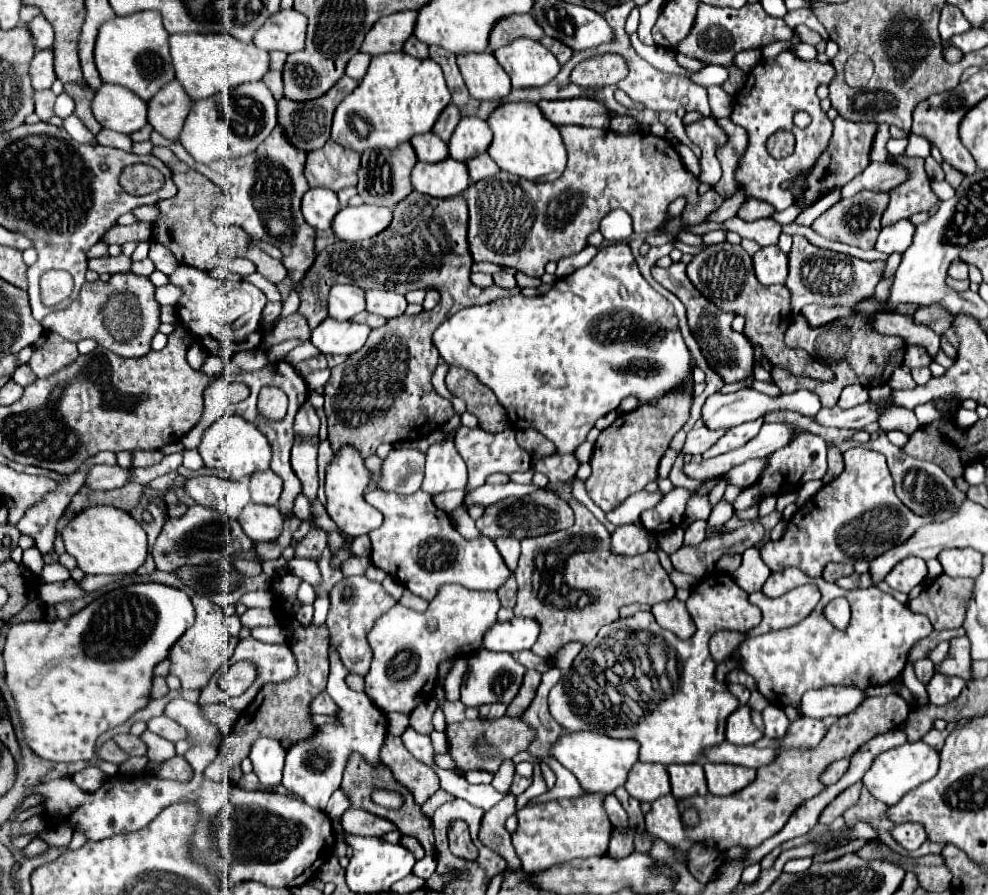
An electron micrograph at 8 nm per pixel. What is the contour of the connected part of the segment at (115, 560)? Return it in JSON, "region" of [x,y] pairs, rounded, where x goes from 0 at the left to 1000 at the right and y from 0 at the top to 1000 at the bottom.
{"region":[[[94,564],[78,573],[62,596],[66,613],[78,625],[78,634],[88,642],[129,642],[139,638],[149,625],[149,596],[124,569]]]}

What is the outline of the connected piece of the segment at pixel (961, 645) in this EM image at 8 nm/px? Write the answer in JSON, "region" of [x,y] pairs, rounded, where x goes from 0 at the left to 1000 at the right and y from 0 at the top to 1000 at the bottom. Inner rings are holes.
{"region":[[[969,712],[963,714],[963,725],[961,732],[954,741],[946,743],[948,750],[969,754],[975,759],[983,756],[983,718],[979,712]]]}

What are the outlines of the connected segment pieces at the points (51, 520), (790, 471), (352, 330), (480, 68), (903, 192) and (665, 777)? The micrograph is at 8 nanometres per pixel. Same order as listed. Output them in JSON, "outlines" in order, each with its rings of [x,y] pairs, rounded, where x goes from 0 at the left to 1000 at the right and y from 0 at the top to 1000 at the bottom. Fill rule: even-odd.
{"outlines":[[[[106,504],[88,513],[78,528],[68,531],[66,537],[60,537],[60,546],[56,546],[56,551],[50,551],[44,560],[39,560],[39,564],[33,564],[17,584],[17,591],[35,604],[35,611],[41,616],[41,620],[54,616],[60,578],[64,575],[66,566],[72,562],[72,555],[86,540],[90,524],[100,517],[116,520],[118,508],[115,505]]],[[[811,479],[811,484],[805,486],[799,497],[795,497],[795,499],[786,502],[784,506],[776,508],[774,524],[770,526],[768,535],[762,542],[758,542],[756,546],[752,546],[748,551],[748,555],[744,558],[744,569],[746,571],[758,569],[774,555],[790,553],[790,551],[797,551],[797,549],[807,549],[807,544],[815,542],[817,537],[831,535],[835,528],[837,528],[837,497],[835,497],[833,488]]],[[[329,356],[319,370],[317,370],[317,385],[325,394],[337,394],[337,397],[357,397],[361,394],[371,377],[376,372],[373,363],[363,361],[345,361],[339,356]]],[[[497,57],[463,64],[463,73],[477,108],[485,113],[505,113],[517,104],[517,91]]],[[[908,175],[902,180],[916,187],[918,200],[900,213],[900,229],[892,242],[892,254],[906,251],[910,245],[926,238],[938,238],[950,225],[942,211],[942,200],[936,193],[936,178]]],[[[643,853],[633,875],[633,882],[645,895],[661,897],[667,891],[679,886],[677,864],[667,853]]]]}

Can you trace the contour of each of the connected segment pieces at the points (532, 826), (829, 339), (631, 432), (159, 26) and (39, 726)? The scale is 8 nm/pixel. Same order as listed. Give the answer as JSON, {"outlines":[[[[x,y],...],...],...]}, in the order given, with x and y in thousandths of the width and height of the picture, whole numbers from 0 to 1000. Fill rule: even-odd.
{"outlines":[[[[596,886],[592,891],[584,893],[560,893],[554,897],[541,897],[533,899],[523,906],[525,924],[519,931],[519,944],[521,951],[529,964],[529,973],[539,971],[552,971],[554,966],[562,966],[562,962],[578,962],[582,958],[600,958],[600,955],[612,955],[616,946],[616,915],[610,904],[610,891],[608,886]]],[[[884,332],[873,334],[873,339],[869,339],[865,343],[865,347],[869,350],[867,354],[861,356],[847,356],[841,359],[833,365],[821,365],[813,352],[805,352],[797,372],[795,372],[795,381],[799,388],[809,388],[815,390],[817,394],[821,394],[825,401],[829,401],[831,406],[835,406],[843,417],[845,417],[845,426],[841,428],[831,428],[825,423],[815,423],[815,421],[797,421],[797,417],[788,410],[782,410],[780,421],[782,426],[788,430],[790,439],[803,439],[809,435],[817,435],[823,437],[831,444],[831,453],[833,455],[843,455],[849,446],[849,439],[853,437],[853,432],[869,428],[873,432],[890,432],[894,428],[898,428],[904,419],[904,415],[914,406],[914,394],[916,394],[916,381],[912,377],[898,377],[898,374],[890,374],[882,368],[882,363],[876,359],[876,354],[880,350],[886,347],[894,347],[894,339],[888,339]]],[[[695,435],[695,439],[677,439],[671,444],[671,448],[667,448],[665,455],[651,453],[639,461],[631,461],[620,470],[618,477],[608,482],[596,515],[600,528],[592,537],[594,553],[604,566],[618,571],[624,562],[649,549],[657,537],[663,537],[669,508],[677,499],[679,488],[693,475],[697,466],[699,446],[699,435]]],[[[145,12],[104,26],[96,48],[96,73],[106,93],[124,95],[145,113],[151,113],[161,99],[177,88],[171,61],[171,37],[165,30],[163,15]]],[[[143,651],[110,660],[68,694],[27,694],[13,698],[7,707],[3,736],[7,743],[7,763],[15,779],[29,835],[39,846],[52,850],[95,849],[107,867],[115,867],[120,857],[97,848],[96,826],[149,788],[155,745],[169,734],[175,718],[195,694],[197,683],[193,669],[185,660],[163,651]]]]}

